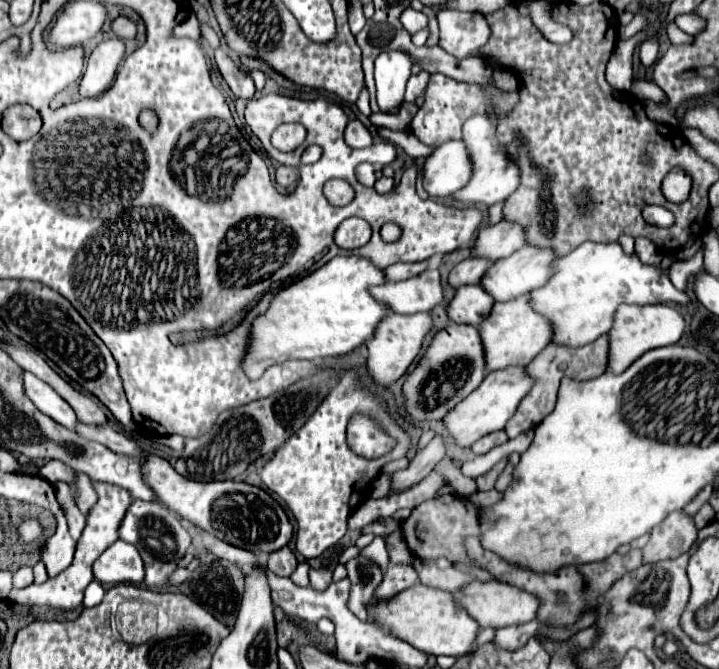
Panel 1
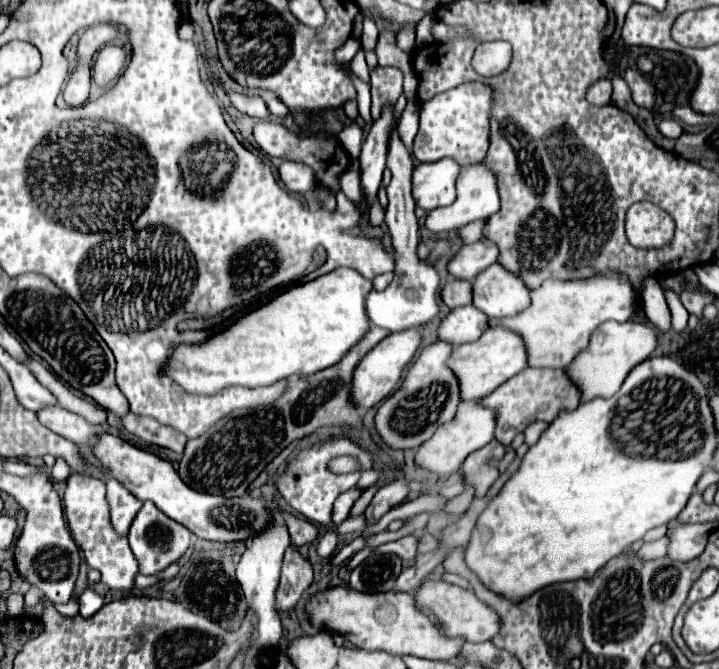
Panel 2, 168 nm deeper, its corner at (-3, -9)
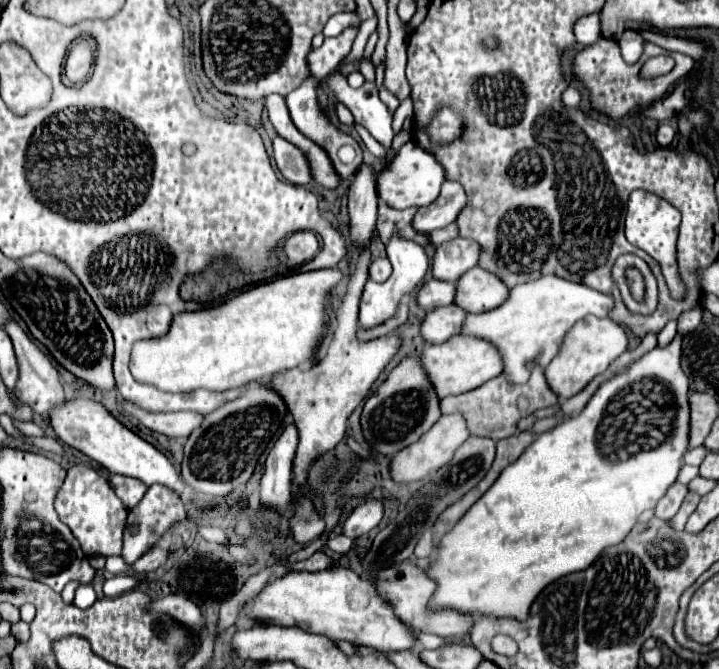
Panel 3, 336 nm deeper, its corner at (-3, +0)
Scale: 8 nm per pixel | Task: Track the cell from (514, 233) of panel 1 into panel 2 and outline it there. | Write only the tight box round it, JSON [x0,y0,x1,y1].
[448,240,498,280]

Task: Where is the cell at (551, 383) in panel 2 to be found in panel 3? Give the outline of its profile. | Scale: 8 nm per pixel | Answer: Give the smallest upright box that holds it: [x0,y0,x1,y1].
[440,367,558,441]

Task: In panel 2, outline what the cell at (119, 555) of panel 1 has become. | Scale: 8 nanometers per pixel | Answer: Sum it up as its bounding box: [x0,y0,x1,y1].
[64,474,138,590]

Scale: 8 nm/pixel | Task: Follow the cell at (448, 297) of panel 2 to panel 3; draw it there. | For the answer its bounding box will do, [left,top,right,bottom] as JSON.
[418,279,456,311]

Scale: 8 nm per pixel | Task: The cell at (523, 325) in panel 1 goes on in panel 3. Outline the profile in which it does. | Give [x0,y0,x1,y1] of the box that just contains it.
[422,335,504,399]

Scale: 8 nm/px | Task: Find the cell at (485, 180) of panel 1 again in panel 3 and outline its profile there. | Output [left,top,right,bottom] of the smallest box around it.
[412,181,468,233]

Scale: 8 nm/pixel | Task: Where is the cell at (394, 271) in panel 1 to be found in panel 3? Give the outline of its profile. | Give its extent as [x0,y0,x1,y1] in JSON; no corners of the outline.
[370,259,392,283]

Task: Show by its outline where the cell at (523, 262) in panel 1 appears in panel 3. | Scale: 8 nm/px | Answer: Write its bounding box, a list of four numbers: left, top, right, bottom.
[456,265,510,313]

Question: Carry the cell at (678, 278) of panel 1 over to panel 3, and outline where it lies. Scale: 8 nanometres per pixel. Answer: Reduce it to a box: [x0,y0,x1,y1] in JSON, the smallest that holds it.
[428,334,690,619]

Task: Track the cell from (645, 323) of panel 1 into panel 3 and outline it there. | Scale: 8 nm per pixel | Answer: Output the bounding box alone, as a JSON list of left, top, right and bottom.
[546,315,628,399]

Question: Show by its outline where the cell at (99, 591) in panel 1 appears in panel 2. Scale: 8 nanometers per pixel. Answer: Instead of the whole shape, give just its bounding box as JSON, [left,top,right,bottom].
[80,588,104,618]

